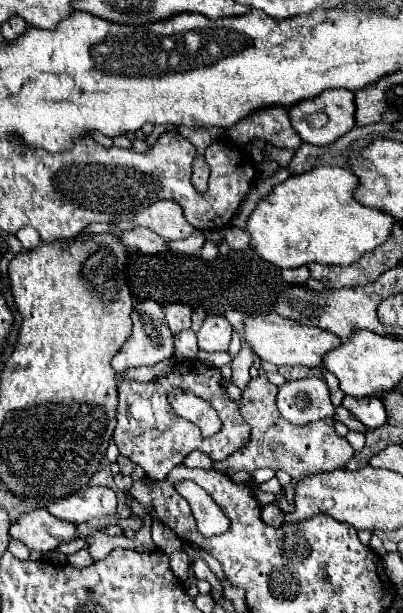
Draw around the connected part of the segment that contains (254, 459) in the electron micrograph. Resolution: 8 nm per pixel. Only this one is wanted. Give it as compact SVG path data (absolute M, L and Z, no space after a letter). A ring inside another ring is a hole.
M263 374L249 382L247 390L243 392L243 404L239 408L243 418L251 426L251 440L243 450L231 454L227 460L215 462L213 470L233 474L237 470L253 472L257 468L273 468L273 470L285 470L291 474L292 479L299 480L311 474L343 468L347 460L355 454L355 450L351 448L347 438L337 436L333 428L333 418L323 418L307 426L295 426L279 414L275 396L277 396L277 386L271 384Z

